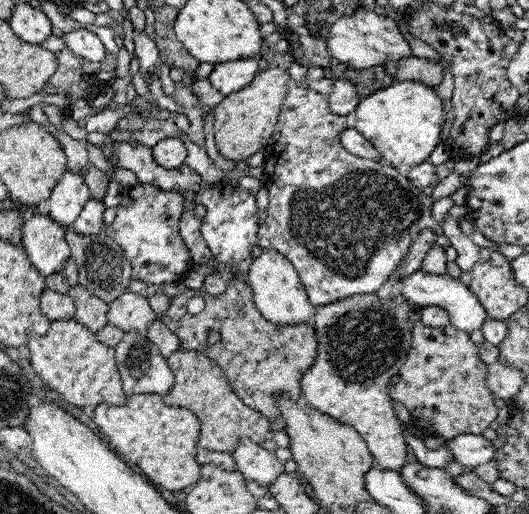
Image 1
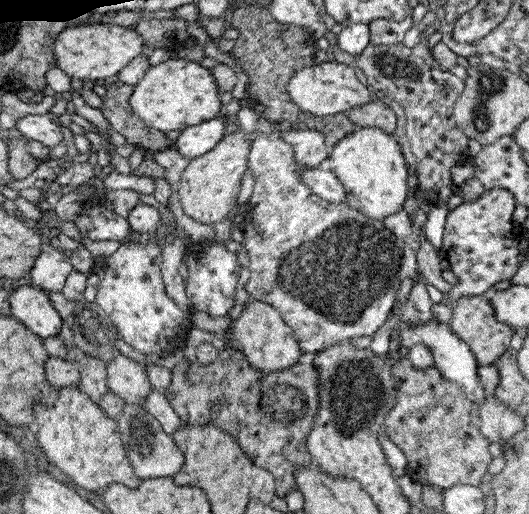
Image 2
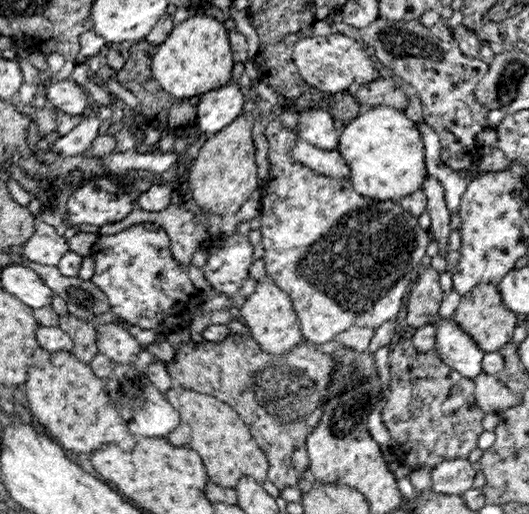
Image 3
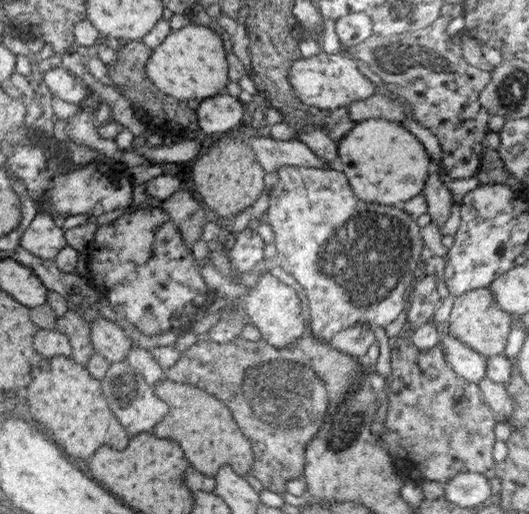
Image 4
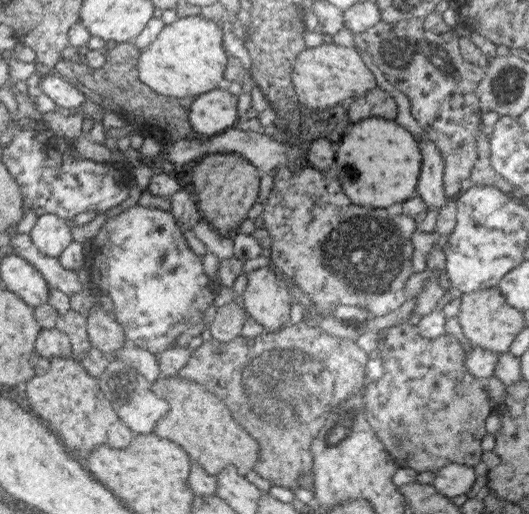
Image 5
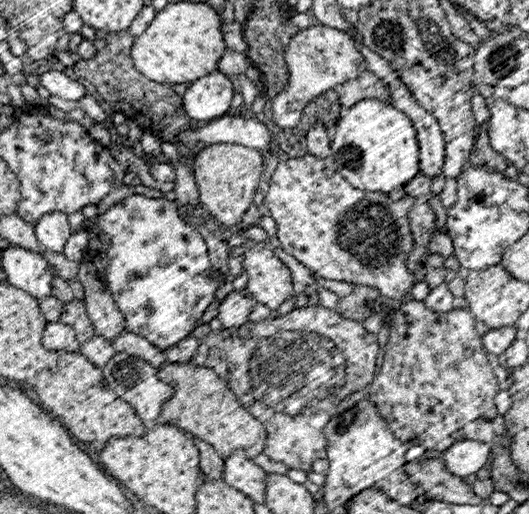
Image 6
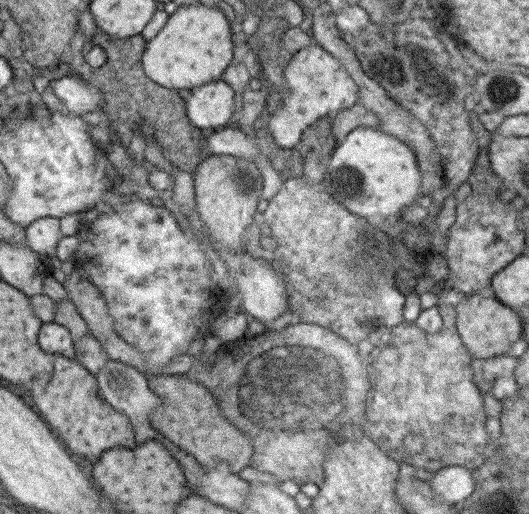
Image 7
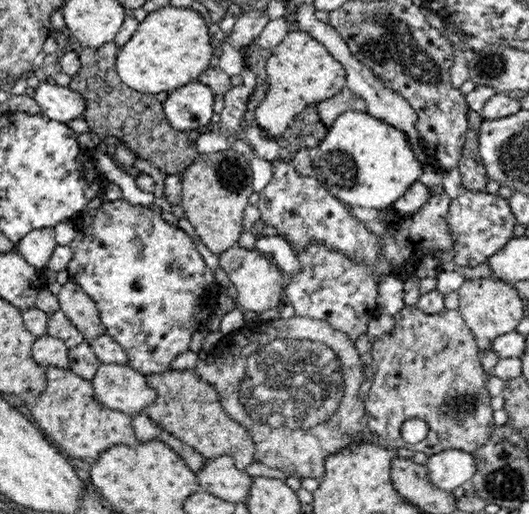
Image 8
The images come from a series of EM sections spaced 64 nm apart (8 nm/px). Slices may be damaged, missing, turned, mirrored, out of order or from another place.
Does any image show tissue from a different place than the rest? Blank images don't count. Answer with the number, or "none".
none

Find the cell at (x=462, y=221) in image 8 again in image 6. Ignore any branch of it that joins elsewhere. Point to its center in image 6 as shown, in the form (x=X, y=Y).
(x=491, y=212)

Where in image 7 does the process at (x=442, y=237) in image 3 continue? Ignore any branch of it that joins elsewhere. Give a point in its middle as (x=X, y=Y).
(x=397, y=122)

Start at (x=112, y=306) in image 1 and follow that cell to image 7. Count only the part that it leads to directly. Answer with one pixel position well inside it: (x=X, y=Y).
(x=86, y=297)

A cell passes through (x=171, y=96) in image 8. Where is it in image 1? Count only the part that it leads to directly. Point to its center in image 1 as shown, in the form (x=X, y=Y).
(x=228, y=78)

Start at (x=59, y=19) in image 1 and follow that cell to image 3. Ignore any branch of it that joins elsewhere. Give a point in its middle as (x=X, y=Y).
(x=80, y=139)

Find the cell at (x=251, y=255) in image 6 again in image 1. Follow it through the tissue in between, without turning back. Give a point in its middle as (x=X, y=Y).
(x=278, y=296)

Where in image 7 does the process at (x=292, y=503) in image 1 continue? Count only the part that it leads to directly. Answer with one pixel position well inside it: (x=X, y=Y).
(x=267, y=507)

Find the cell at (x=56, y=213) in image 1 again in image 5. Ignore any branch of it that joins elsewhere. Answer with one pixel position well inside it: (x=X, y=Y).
(x=51, y=236)

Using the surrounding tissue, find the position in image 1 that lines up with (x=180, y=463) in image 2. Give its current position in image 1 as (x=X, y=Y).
(x=168, y=381)

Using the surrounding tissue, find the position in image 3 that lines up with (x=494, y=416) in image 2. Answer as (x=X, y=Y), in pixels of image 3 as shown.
(x=491, y=394)

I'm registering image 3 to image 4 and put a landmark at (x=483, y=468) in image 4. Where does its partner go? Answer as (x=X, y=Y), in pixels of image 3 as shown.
(x=467, y=456)

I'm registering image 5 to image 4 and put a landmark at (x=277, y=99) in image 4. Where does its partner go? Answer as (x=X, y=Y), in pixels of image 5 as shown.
(x=279, y=94)

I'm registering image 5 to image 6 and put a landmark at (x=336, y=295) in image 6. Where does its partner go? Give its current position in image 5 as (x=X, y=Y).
(x=330, y=313)

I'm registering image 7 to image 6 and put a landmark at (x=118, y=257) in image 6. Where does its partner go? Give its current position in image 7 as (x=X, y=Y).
(x=113, y=263)

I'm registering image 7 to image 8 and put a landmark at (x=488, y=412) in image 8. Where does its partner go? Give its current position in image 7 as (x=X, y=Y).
(x=486, y=433)

